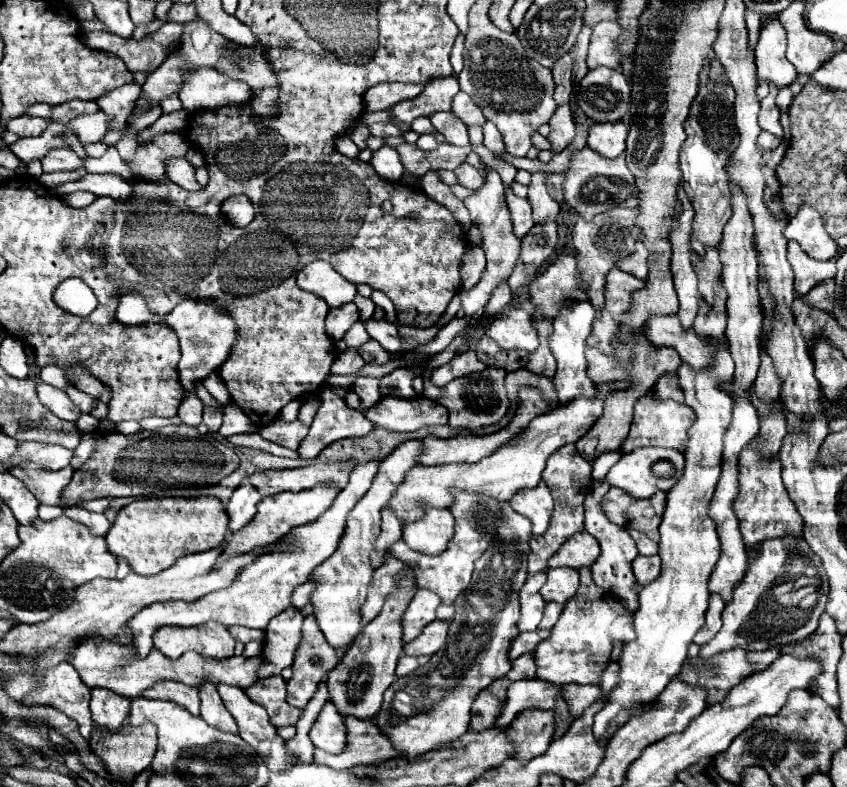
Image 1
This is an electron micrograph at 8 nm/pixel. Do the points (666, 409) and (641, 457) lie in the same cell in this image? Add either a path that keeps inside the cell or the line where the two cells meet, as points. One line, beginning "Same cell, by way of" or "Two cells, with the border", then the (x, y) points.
Two cells, with the border (622, 453), (627, 454), (636, 450), (636, 448), (641, 447), (664, 447), (667, 449), (683, 451)

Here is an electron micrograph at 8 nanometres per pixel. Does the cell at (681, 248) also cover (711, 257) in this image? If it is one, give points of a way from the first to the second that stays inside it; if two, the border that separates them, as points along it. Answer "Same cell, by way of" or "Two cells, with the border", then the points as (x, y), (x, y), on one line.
Two cells, with the border (693, 251), (691, 255), (691, 263), (692, 268), (695, 269), (695, 273), (697, 276), (698, 292), (700, 292), (702, 298)

